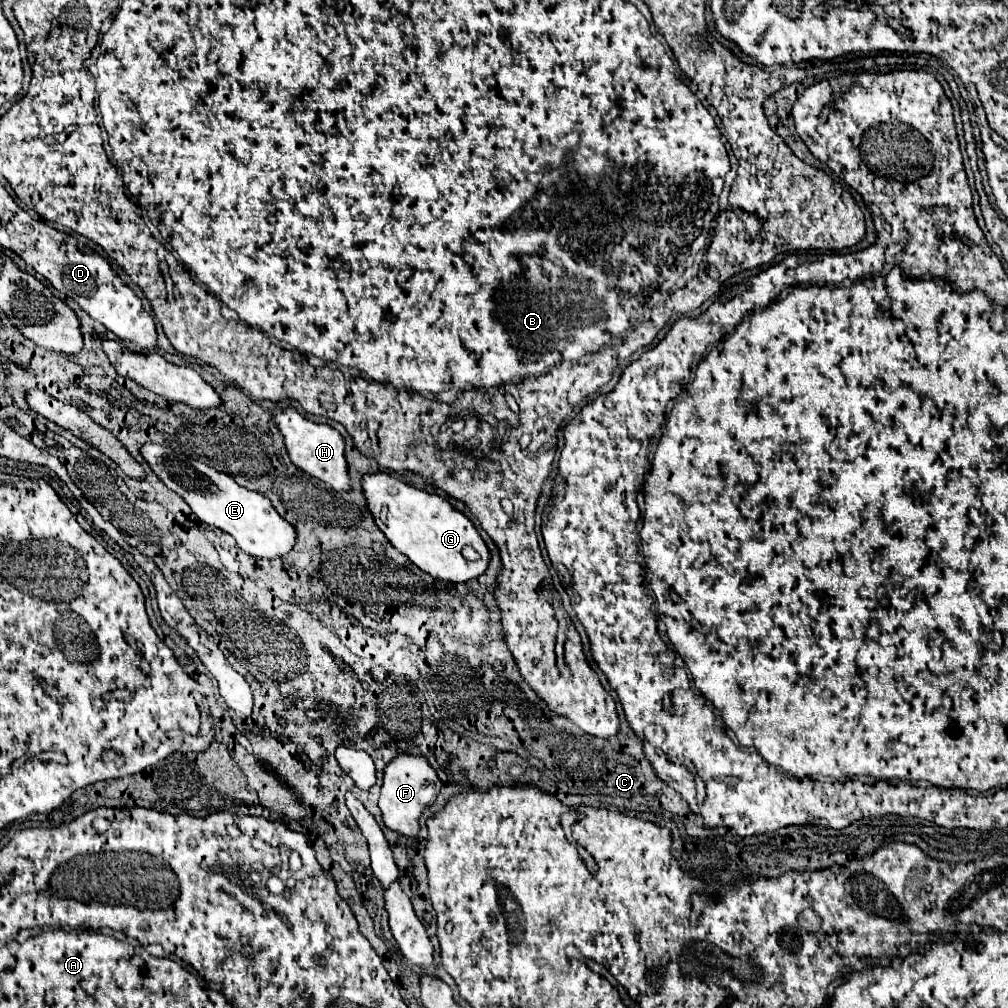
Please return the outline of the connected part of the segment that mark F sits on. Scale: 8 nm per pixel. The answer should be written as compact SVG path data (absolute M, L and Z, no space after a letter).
M401 754L393 758L383 770L383 786L381 786L381 798L379 798L379 808L383 812L385 826L409 838L417 836L419 816L425 806L433 804L439 790L441 790L441 780L425 756Z

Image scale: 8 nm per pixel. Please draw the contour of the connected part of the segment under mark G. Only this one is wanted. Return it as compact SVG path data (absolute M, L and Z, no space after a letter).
M383 472L363 476L363 492L371 514L387 540L433 578L457 584L479 578L489 568L491 552L487 544L475 530L473 522L453 508L447 498L407 486Z

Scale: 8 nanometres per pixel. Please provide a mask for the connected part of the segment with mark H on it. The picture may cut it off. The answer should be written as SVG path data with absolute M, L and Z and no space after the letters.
M285 408L285 410L277 412L273 418L275 418L275 422L281 428L281 434L285 438L289 458L299 470L323 480L325 484L329 484L337 492L349 492L351 490L349 464L345 460L345 440L339 434L339 430L331 428L329 424L315 424L315 422L303 418L293 408Z

